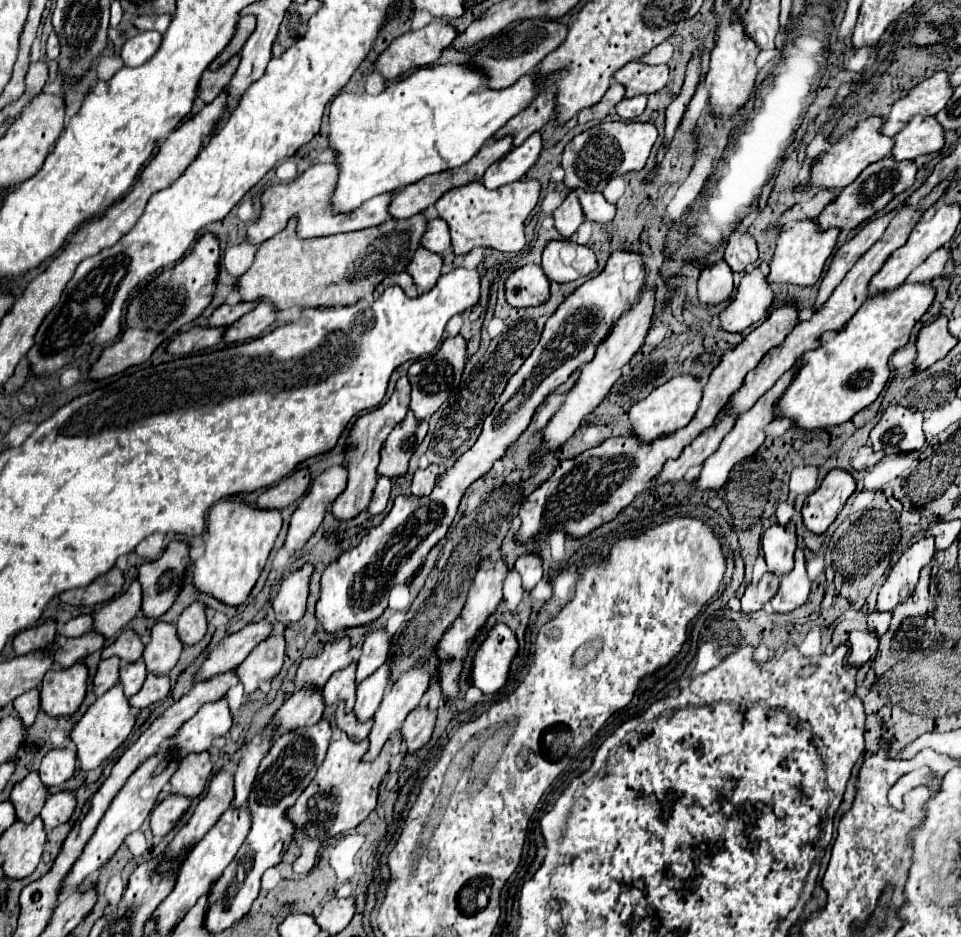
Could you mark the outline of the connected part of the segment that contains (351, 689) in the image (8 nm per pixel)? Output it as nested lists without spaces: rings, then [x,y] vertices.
[[[350,663],[346,669],[336,671],[328,683],[322,687],[322,699],[326,705],[338,705],[344,701],[347,712],[354,708],[354,697],[356,697],[356,685],[354,685],[354,673],[356,663]]]

